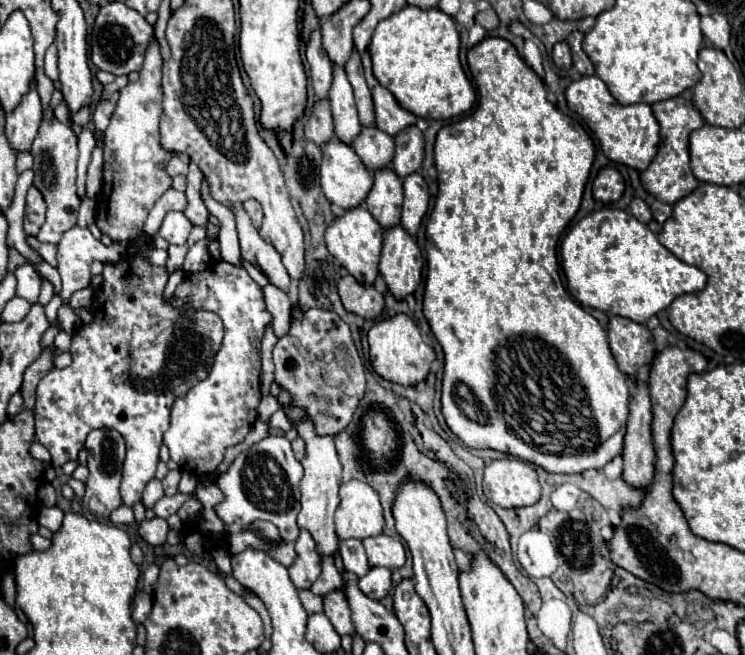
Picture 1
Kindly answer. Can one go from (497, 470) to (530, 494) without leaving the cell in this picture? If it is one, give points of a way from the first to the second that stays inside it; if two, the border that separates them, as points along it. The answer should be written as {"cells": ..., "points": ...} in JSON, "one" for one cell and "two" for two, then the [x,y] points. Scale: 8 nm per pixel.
{"cells":"one","points":[[515,482]]}

